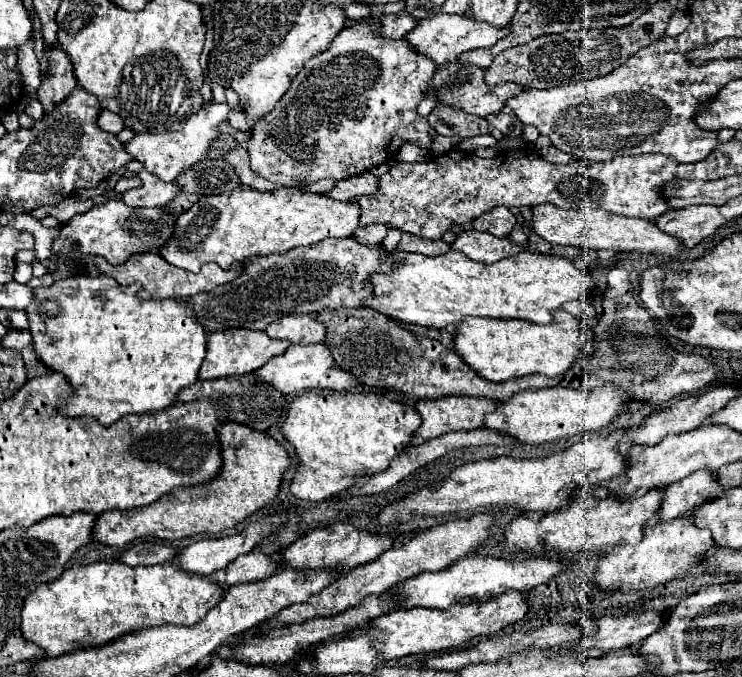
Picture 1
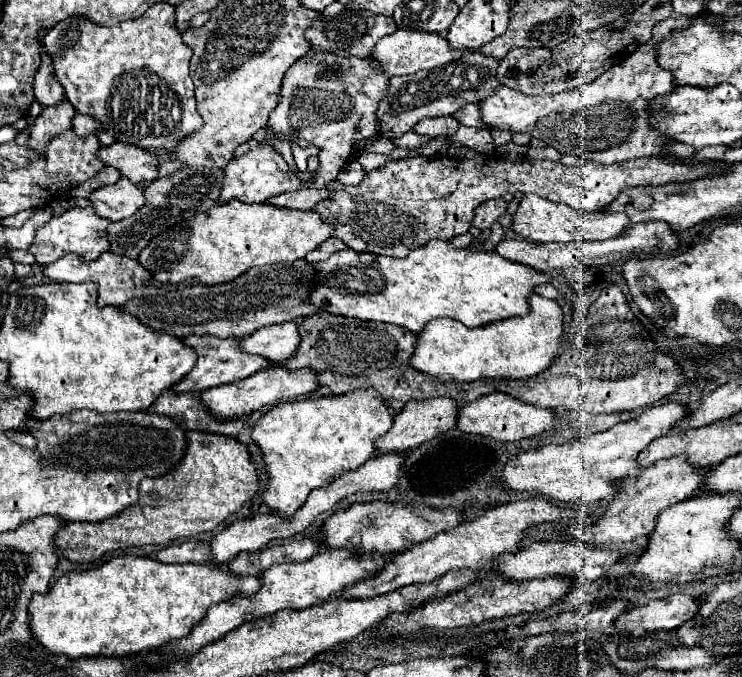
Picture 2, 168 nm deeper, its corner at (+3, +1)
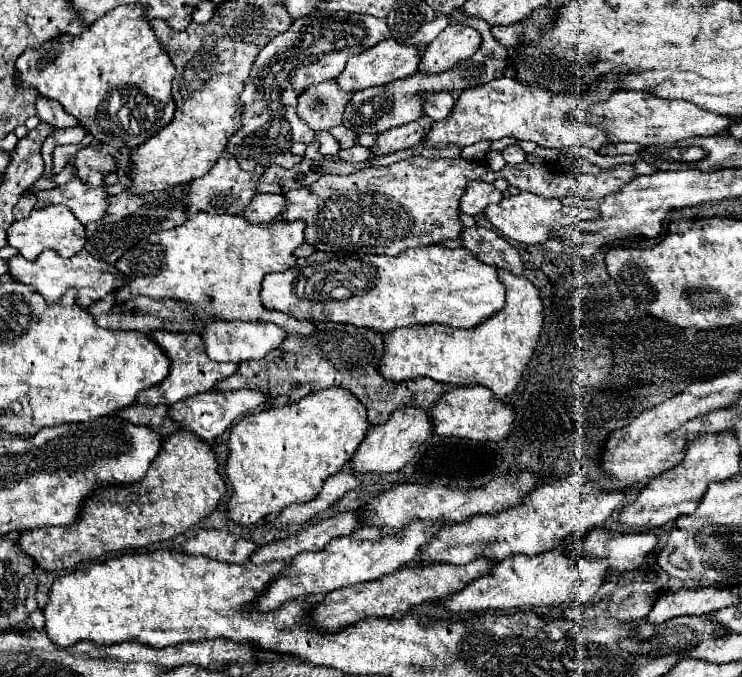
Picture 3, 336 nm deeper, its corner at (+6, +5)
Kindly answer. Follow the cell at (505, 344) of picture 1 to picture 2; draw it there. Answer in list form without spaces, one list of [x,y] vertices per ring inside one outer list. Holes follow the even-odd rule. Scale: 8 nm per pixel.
[[[529,296],[529,314],[499,320],[481,328],[467,328],[457,320],[429,322],[417,336],[409,366],[439,378],[441,382],[475,382],[483,378],[521,380],[543,372],[555,358],[563,332],[563,314],[555,300]]]

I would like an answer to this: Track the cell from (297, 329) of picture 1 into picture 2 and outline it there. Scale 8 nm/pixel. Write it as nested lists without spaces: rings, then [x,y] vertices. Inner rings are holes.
[[[283,322],[281,326],[265,326],[263,330],[241,338],[239,350],[269,358],[273,362],[281,362],[293,356],[293,350],[297,350],[297,342],[297,324]]]

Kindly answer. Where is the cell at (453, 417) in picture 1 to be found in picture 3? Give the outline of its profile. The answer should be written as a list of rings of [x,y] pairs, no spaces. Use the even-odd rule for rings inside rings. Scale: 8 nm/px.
[[[404,408],[394,410],[384,424],[372,426],[364,438],[364,442],[354,452],[350,466],[358,474],[380,474],[380,472],[396,472],[416,454],[418,446],[432,436],[432,418],[426,410]]]

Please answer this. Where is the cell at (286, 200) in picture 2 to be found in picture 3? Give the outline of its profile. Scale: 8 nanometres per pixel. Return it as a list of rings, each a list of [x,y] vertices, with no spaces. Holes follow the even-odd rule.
[[[258,194],[244,210],[244,216],[252,222],[272,222],[284,208],[286,208],[284,194]]]

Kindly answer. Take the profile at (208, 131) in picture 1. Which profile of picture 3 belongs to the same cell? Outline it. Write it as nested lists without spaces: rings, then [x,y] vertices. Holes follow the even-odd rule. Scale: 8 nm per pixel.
[[[90,144],[76,154],[74,166],[78,168],[78,178],[92,184],[102,186],[106,174],[118,170],[118,160],[102,150],[102,144]]]

